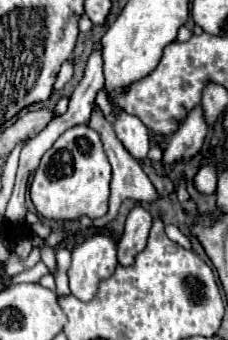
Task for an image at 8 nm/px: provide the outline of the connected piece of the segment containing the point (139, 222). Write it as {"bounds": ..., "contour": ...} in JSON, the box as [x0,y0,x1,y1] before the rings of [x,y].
{"bounds":[117,207,151,267],"contour":[[[135,207],[125,221],[125,231],[117,241],[117,261],[121,267],[129,267],[135,261],[135,255],[143,251],[147,235],[151,229],[151,213],[143,207]]]}

